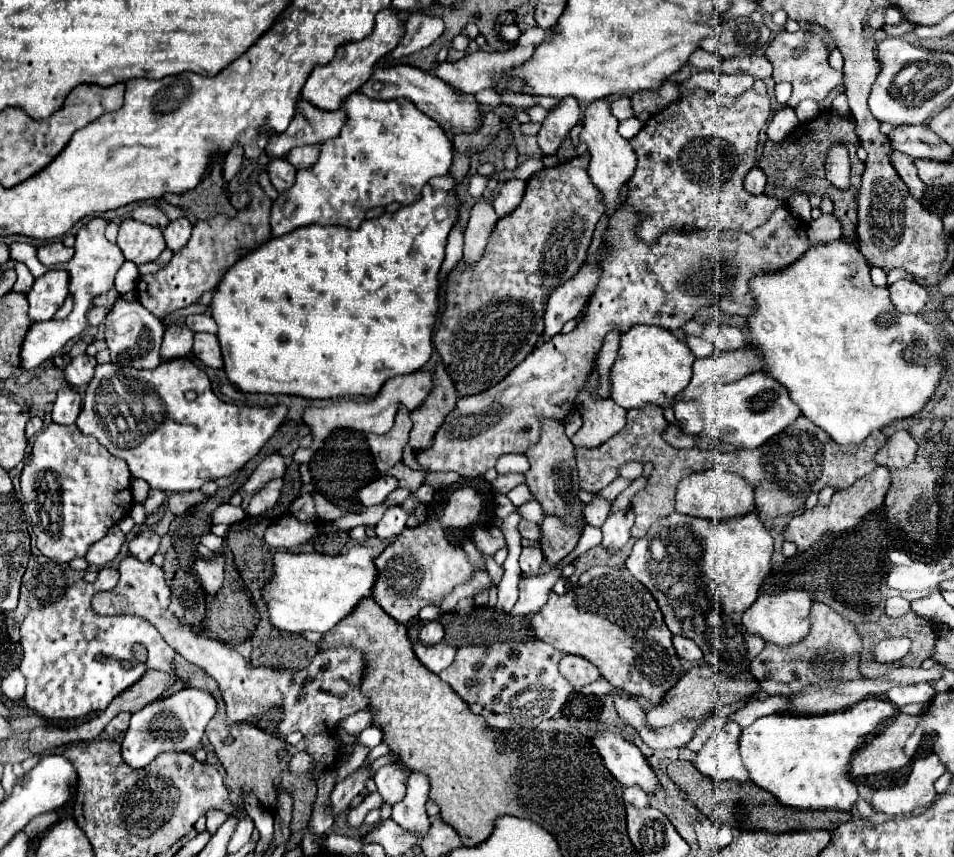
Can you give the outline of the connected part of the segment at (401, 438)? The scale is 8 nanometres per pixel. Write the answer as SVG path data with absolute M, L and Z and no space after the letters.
M401 405L395 417L395 425L385 435L367 435L371 455L375 457L375 467L381 473L387 473L395 463L403 461L403 449L409 441L409 431L413 423L409 411Z

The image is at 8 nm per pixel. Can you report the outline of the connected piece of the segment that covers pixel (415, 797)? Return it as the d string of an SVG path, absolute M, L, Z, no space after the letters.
M413 771L407 779L407 795L401 803L393 805L393 821L403 829L415 833L427 833L429 817L425 811L425 803L429 801L429 777L421 771Z

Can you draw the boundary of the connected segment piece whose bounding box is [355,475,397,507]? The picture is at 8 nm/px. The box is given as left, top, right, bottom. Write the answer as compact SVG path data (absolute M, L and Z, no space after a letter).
M381 475L379 479L375 479L375 481L371 481L369 485L365 485L363 489L359 489L357 491L357 501L361 503L361 505L379 505L379 503L383 503L385 499L387 499L387 495L393 491L393 489L397 489L397 479L395 477L391 477L391 475Z

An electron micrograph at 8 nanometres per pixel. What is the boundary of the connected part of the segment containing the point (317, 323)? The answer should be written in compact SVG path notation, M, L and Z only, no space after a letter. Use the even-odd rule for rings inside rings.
M431 185L423 187L423 195L417 203L401 207L397 213L385 213L377 219L363 221L359 229L345 229L345 227L321 227L321 225L307 225L299 227L283 237L269 239L265 245L251 251L247 257L239 259L221 279L217 285L215 297L211 301L211 313L213 319L219 325L217 337L223 351L225 361L225 373L229 381L241 389L243 393L283 393L283 395L299 395L305 399L331 399L331 397L345 397L345 395L365 395L373 397L381 389L381 385L389 377L397 375L409 375L419 371L433 353L431 343L431 331L435 327L435 315L439 311L439 271L445 259L445 245L447 235L453 229L463 201L455 191L437 191ZM439 205L449 207L449 217L443 221L435 219L435 209Z

